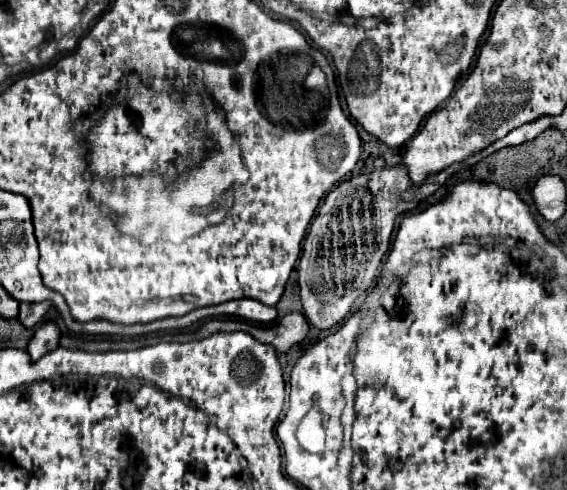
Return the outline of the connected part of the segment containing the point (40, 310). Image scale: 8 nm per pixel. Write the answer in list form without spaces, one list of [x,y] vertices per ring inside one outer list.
[[[50,302],[22,304],[22,306],[20,306],[20,314],[18,314],[18,322],[20,322],[24,328],[34,328],[48,310],[50,310]]]

